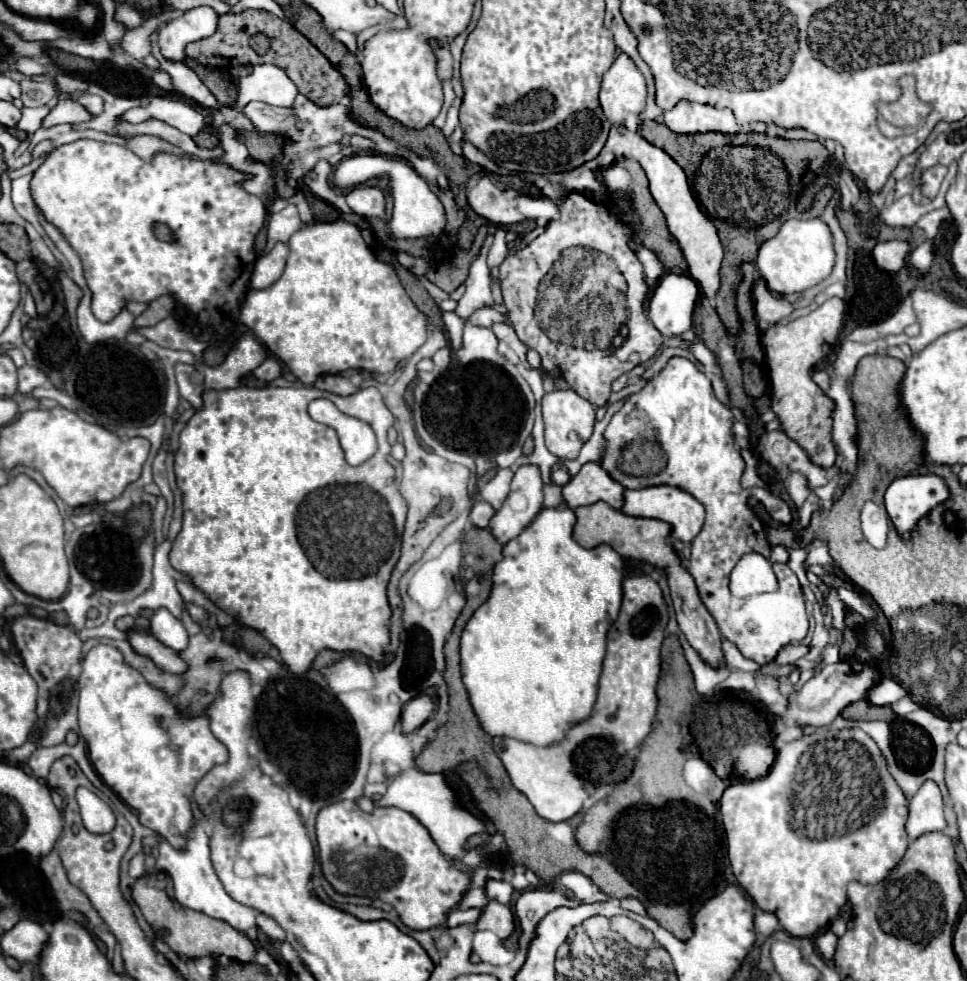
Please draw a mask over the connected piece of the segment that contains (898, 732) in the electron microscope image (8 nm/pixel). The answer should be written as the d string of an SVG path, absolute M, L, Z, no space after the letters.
M896 717L890 723L890 729L892 729L892 749L896 757L902 761L902 767L912 773L928 771L930 767L926 765L932 763L930 753L934 753L930 751L932 735L924 731L920 725L900 717Z

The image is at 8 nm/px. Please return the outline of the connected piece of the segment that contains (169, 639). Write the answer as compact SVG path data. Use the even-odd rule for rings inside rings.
M156 611L152 617L152 635L166 647L182 651L188 647L188 633L182 625L182 621L178 621L170 611Z

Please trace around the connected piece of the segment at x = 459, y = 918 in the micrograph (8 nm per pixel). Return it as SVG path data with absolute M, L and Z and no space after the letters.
M454 909L448 915L446 925L448 927L456 927L456 925L476 925L476 921L480 919L480 909Z

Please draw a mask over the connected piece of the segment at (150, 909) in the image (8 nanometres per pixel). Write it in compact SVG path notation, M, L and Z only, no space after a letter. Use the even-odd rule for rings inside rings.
M150 875L136 879L132 885L132 899L140 907L142 915L146 917L146 921L150 923L154 933L164 943L168 943L174 953L184 955L184 957L192 957L192 959L194 957L206 957L206 955L212 955L212 957L214 955L226 955L226 957L238 959L242 963L254 961L256 947L244 933L236 931L232 925L228 925L220 919L212 919L204 913L186 909L186 907L178 907L174 897L170 895L170 881L168 879L164 885L160 885L158 877L150 877ZM158 887L166 887L166 889L158 889Z

